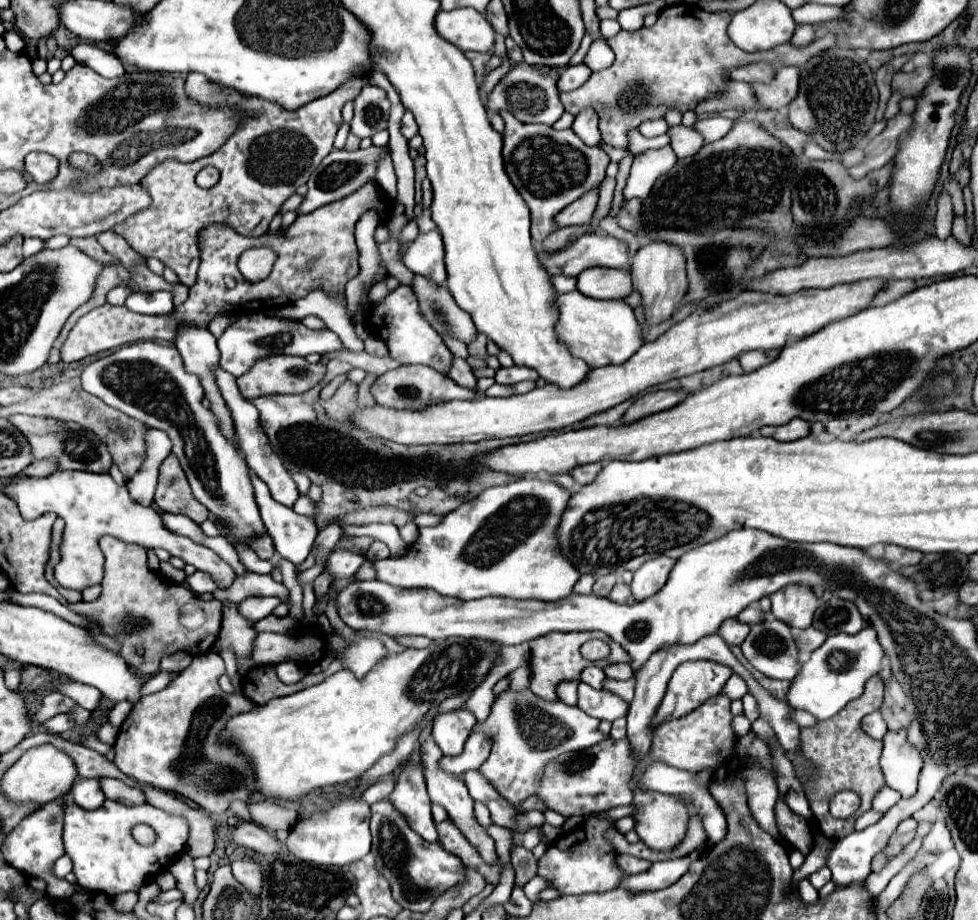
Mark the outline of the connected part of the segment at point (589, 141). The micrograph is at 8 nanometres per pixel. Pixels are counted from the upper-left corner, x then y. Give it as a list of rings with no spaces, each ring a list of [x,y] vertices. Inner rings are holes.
[[[592,109],[582,111],[582,115],[576,115],[576,121],[572,123],[572,131],[590,147],[600,145],[602,137],[598,131],[598,115]]]

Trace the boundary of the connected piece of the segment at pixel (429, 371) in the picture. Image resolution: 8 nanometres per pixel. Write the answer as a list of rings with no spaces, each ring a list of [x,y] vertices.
[[[400,365],[398,369],[386,371],[384,375],[376,377],[370,391],[372,391],[372,397],[376,399],[376,403],[394,407],[394,409],[424,409],[434,403],[478,397],[478,393],[456,385],[448,375],[442,375],[442,373],[434,371],[432,367],[424,367],[424,365]]]

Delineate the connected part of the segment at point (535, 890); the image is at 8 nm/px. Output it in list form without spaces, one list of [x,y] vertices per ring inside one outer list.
[[[534,877],[534,879],[532,879],[532,881],[528,881],[522,889],[524,889],[524,893],[526,893],[534,903],[536,903],[536,901],[538,901],[538,897],[536,897],[536,895],[538,895],[542,889],[546,889],[546,881],[544,881],[542,877]]]

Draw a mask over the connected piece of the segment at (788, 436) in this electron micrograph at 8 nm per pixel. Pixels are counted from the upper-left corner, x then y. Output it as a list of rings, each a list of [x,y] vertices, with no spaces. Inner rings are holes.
[[[792,419],[790,423],[780,427],[762,427],[758,433],[764,437],[774,437],[776,441],[796,441],[810,435],[810,423],[802,419]]]

